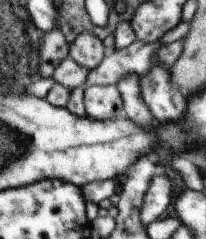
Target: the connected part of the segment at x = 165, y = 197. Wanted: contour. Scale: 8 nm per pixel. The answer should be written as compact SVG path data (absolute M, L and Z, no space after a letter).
M158 171L149 181L140 208L140 221L147 223L154 221L170 212L170 195L172 195L171 177Z

